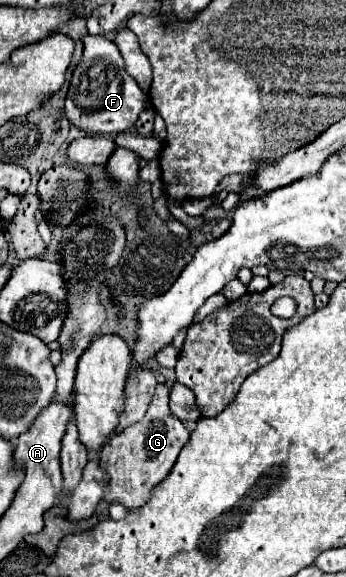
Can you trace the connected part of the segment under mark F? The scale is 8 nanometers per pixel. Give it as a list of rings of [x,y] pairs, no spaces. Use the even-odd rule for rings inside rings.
[[[83,37],[85,51],[81,63],[73,71],[73,81],[65,99],[67,119],[89,135],[111,135],[131,129],[143,109],[149,107],[147,93],[125,71],[123,57],[113,41],[107,37]]]

